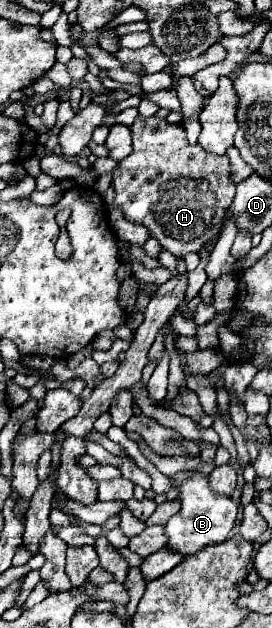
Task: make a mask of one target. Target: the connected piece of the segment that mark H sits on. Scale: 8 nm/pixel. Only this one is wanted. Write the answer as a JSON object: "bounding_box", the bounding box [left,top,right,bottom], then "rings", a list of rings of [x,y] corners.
{"bounding_box":[113,117,236,257],"rings":[[[137,117],[131,125],[133,133],[133,153],[125,157],[117,169],[113,169],[113,187],[115,187],[115,205],[121,207],[125,219],[141,223],[151,229],[151,235],[159,239],[161,247],[171,251],[175,257],[185,257],[213,237],[219,235],[219,227],[225,215],[225,209],[233,202],[236,185],[229,173],[227,155],[213,155],[203,151],[199,145],[189,145],[185,139],[185,129],[181,125],[167,125],[165,119],[145,119]]]}

